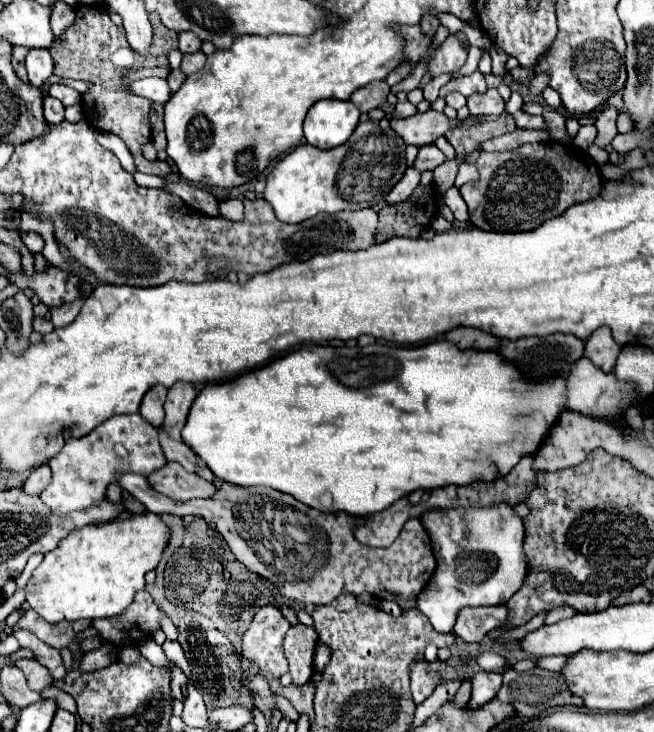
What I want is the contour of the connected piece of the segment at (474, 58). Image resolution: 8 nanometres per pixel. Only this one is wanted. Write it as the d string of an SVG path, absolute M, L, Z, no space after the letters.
M472 46L470 52L468 52L468 60L466 60L466 64L464 64L460 70L456 70L456 72L452 74L452 78L460 78L460 76L466 76L466 74L472 74L472 72L478 68L480 54L482 54L480 48L478 48L478 46Z

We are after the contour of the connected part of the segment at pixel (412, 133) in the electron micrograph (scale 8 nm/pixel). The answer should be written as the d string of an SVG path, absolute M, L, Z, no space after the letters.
M428 110L424 114L416 114L412 118L398 118L390 120L390 126L404 138L406 144L414 146L426 146L434 144L436 138L444 136L448 128L456 128L456 124L480 124L484 120L498 120L500 116L466 116L464 120L460 118L448 118L444 112Z

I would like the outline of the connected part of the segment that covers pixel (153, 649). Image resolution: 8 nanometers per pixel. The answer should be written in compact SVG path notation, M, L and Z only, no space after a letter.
M148 638L140 644L140 654L146 656L148 660L152 660L152 664L156 664L156 666L166 664L166 654L164 654L162 646L158 646L152 638Z

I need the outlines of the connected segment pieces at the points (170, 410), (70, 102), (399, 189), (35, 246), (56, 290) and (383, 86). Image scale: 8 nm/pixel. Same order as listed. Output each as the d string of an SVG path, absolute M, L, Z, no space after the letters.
M174 384L168 390L168 398L164 404L166 418L164 418L162 428L164 428L164 432L168 432L168 436L172 436L172 440L182 440L180 430L186 424L188 410L190 410L194 398L196 398L196 390L192 384Z
M50 84L48 96L58 98L64 106L74 106L80 102L80 92L76 92L74 88L70 88L66 84Z
M408 168L406 174L402 176L402 180L392 188L392 192L388 192L388 196L384 198L388 204L398 204L404 202L412 196L412 192L416 190L416 186L420 184L420 172L414 168Z
M20 232L20 236L22 236L22 242L26 244L26 248L32 252L32 254L40 254L42 252L42 248L44 248L44 240L42 240L42 236L40 234L36 234L36 232Z
M50 266L42 274L34 274L32 278L28 278L24 272L8 274L8 278L20 290L26 290L26 288L32 290L48 308L62 306L80 296L80 278L68 272L62 272L54 266Z
M382 80L382 82L370 82L366 86L362 86L360 90L356 90L350 100L358 106L360 112L370 112L374 108L380 108L386 102L386 96L390 92L390 86Z

